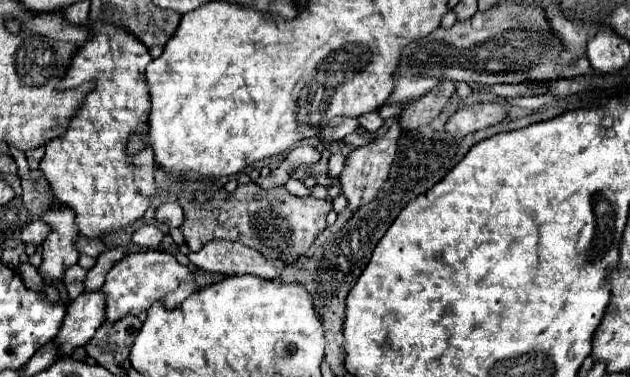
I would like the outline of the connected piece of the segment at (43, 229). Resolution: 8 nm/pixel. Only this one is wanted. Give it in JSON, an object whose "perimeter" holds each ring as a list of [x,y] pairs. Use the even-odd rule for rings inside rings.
{"perimeter":[[[35,219],[35,221],[31,221],[29,225],[25,225],[25,227],[21,229],[21,241],[23,241],[23,243],[41,245],[43,239],[47,237],[47,233],[49,233],[47,223],[43,223],[41,219]]]}

